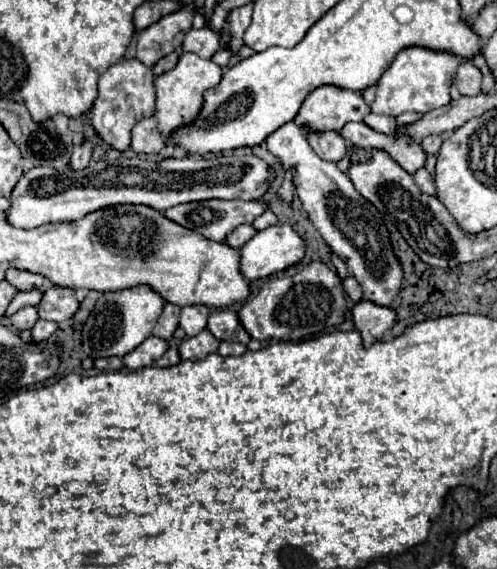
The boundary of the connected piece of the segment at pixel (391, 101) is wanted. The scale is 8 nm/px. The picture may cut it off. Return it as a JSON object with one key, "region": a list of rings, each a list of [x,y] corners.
{"region":[[[409,46],[397,52],[389,68],[383,72],[379,84],[377,84],[377,98],[371,104],[371,110],[375,114],[387,114],[387,116],[399,116],[403,112],[431,112],[435,108],[441,108],[451,102],[449,86],[455,78],[457,66],[461,64],[461,58],[443,52],[443,50],[431,50],[423,46]]]}

